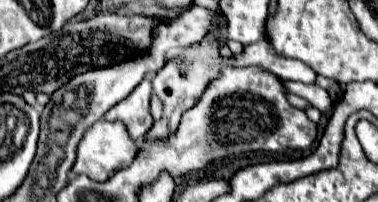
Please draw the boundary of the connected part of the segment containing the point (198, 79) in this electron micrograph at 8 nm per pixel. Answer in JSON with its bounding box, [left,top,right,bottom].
[147,41,221,139]

